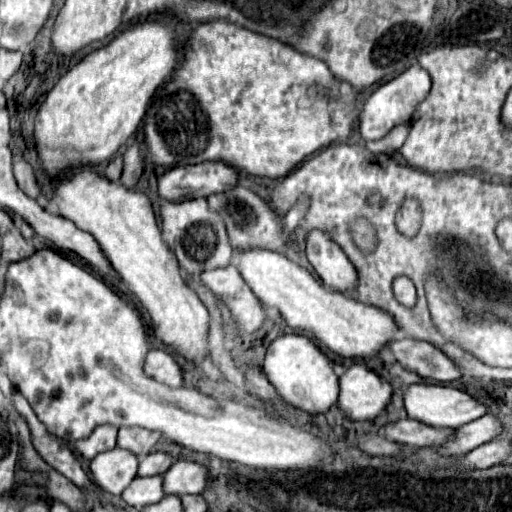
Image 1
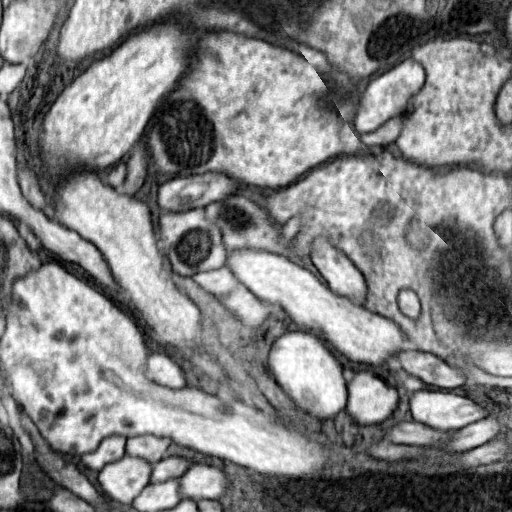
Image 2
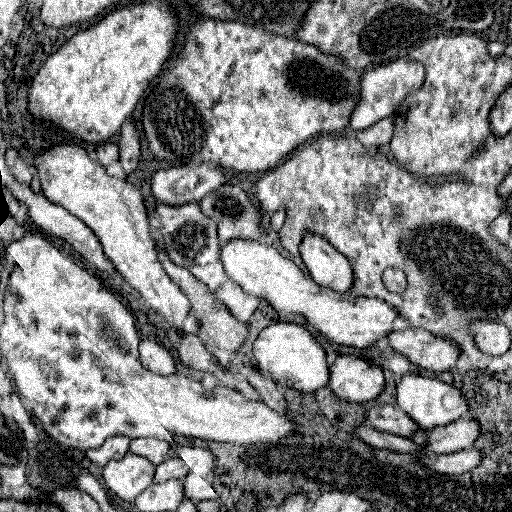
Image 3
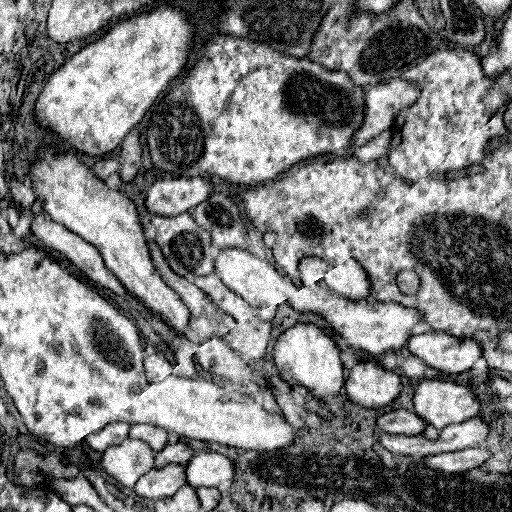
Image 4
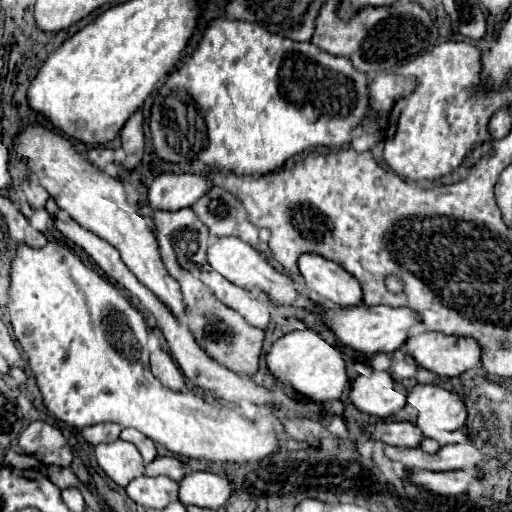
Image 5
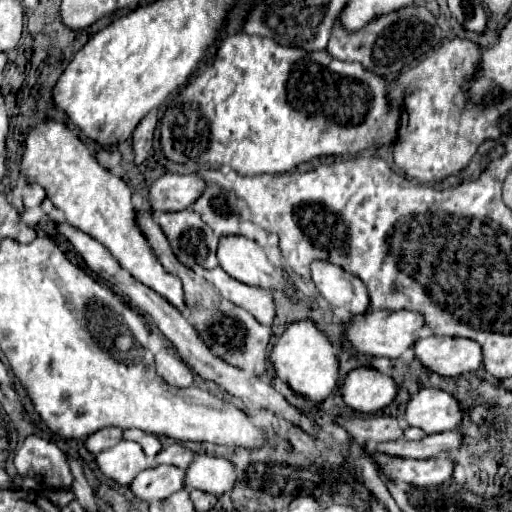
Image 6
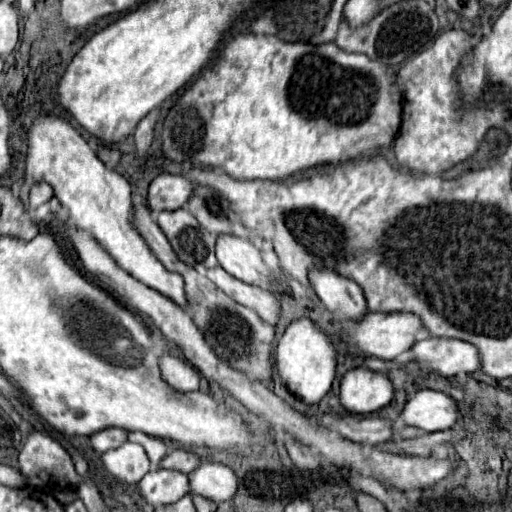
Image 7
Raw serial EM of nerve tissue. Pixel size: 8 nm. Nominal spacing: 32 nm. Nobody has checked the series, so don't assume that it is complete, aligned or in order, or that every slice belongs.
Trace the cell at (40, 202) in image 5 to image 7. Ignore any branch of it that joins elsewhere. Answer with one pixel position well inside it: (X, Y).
(42, 194)

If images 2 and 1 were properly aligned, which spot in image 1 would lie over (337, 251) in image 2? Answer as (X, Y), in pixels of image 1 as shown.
(331, 245)

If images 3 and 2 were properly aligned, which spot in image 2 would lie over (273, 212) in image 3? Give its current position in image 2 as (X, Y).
(282, 225)

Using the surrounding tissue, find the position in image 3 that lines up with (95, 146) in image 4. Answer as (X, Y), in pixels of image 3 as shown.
(94, 130)

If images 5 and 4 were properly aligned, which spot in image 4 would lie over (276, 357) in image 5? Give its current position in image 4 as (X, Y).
(284, 349)

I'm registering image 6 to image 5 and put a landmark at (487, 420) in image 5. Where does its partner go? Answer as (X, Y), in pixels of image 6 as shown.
(487, 417)

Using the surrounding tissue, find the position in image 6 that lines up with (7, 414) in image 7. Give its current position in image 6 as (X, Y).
(8, 414)

